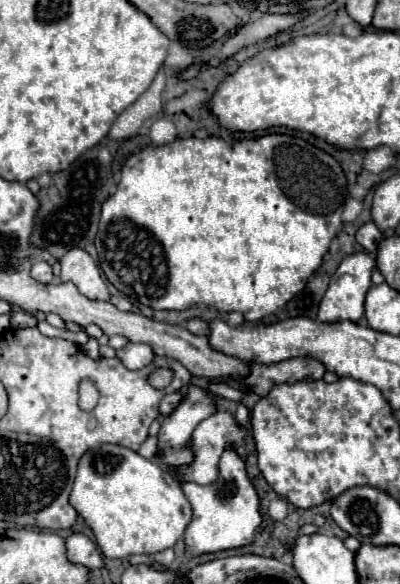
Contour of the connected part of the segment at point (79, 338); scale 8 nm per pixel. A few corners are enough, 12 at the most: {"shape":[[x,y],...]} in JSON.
{"shape":[[48,326],[51,336],[82,346],[88,341],[84,331],[70,332]]}

